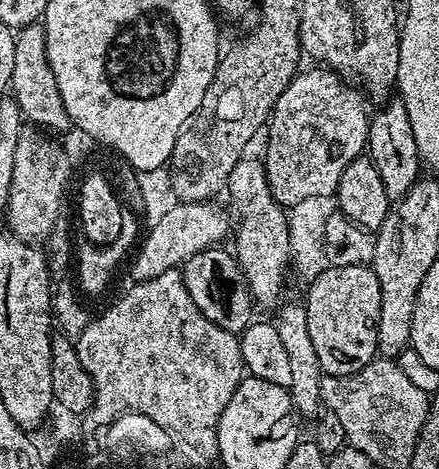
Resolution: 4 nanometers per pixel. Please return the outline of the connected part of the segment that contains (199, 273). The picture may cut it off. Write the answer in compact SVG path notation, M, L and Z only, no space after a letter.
M217 245L194 253L182 264L182 274L186 293L190 293L190 301L198 305L201 313L210 321L214 321L214 325L239 333L245 331L248 324L253 322L254 300L240 268L240 262L231 250L223 251L223 249L223 246Z

